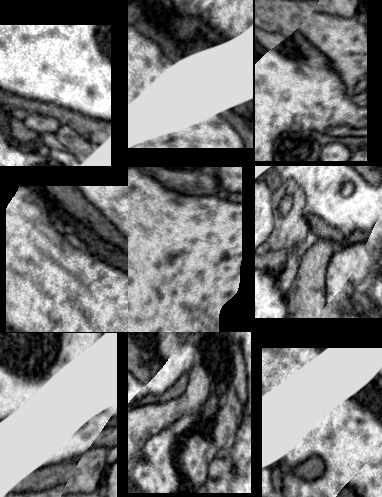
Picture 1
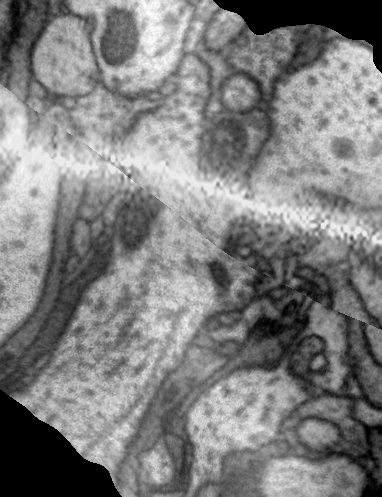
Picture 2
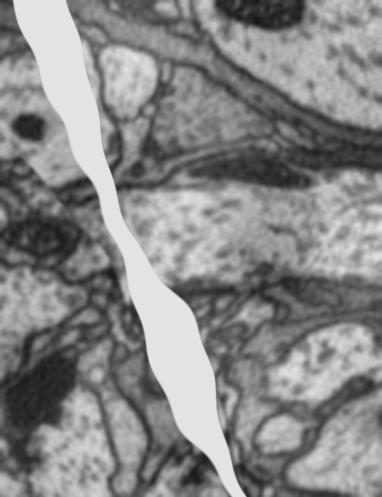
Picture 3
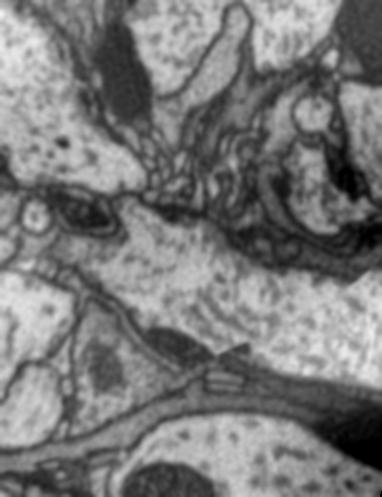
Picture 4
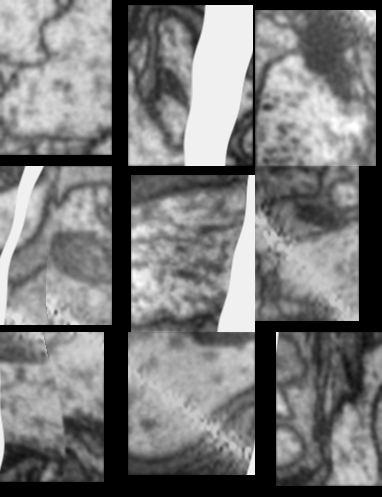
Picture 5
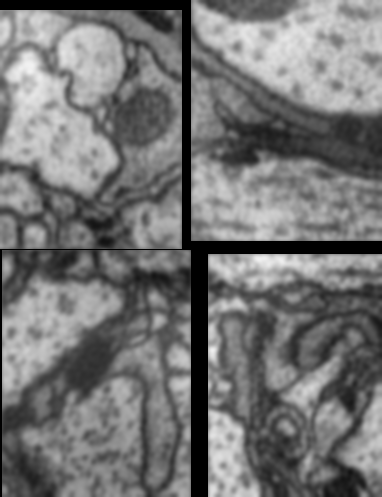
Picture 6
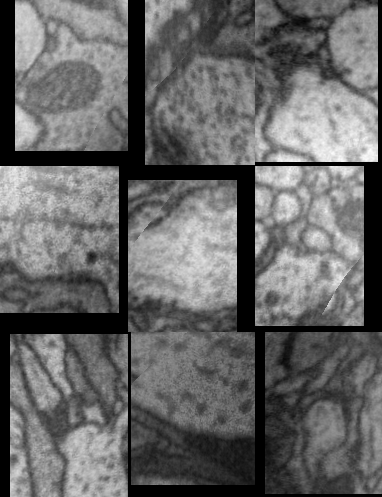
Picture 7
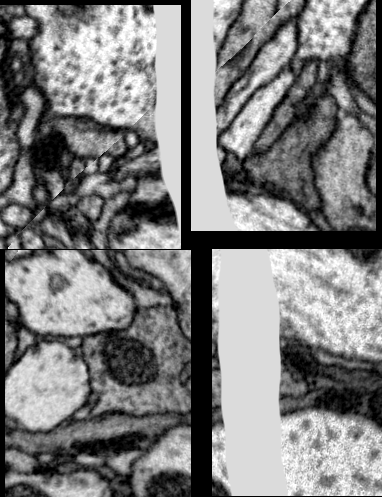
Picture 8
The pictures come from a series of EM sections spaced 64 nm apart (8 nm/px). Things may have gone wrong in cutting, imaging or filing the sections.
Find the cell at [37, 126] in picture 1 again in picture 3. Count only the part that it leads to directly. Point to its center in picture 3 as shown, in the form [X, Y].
[285, 130]

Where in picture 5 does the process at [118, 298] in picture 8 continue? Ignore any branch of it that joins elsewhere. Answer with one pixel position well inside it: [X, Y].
[83, 90]

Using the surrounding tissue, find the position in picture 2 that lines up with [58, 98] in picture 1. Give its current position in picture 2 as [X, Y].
[48, 226]

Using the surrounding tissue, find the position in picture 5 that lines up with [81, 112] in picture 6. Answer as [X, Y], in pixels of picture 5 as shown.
[30, 68]

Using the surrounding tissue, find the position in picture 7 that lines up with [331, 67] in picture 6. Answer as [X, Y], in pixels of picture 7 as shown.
[193, 392]

